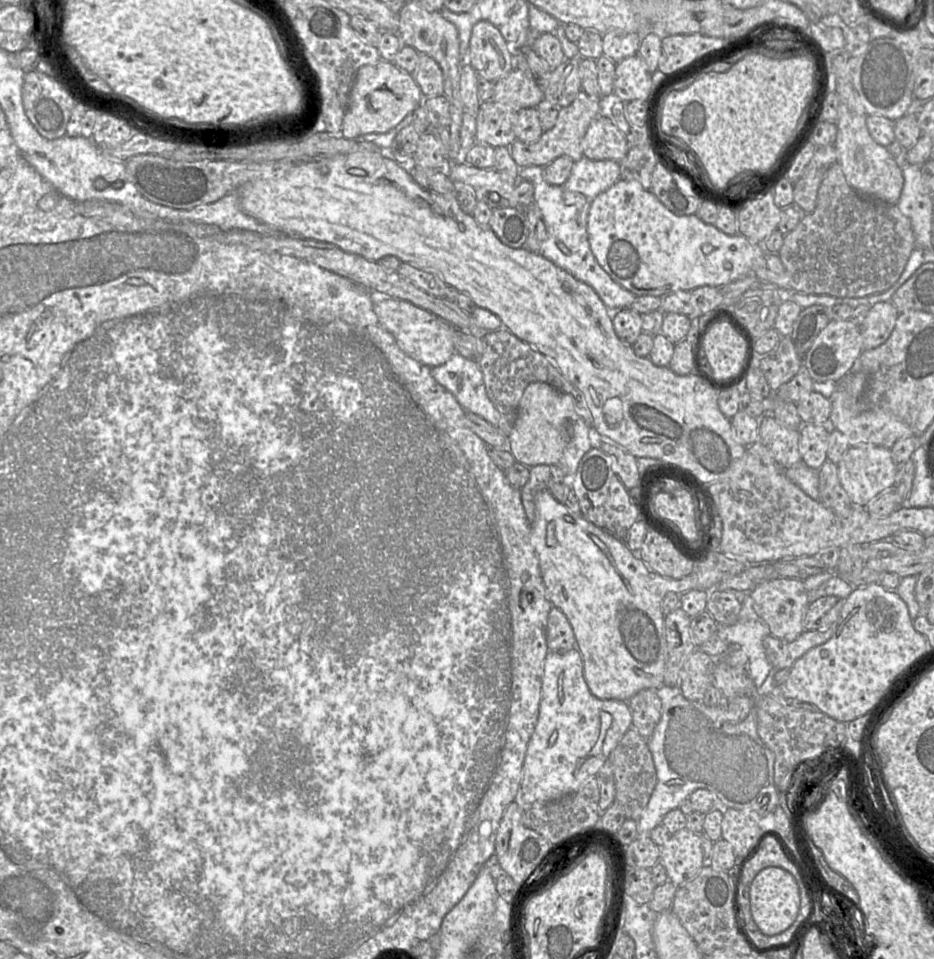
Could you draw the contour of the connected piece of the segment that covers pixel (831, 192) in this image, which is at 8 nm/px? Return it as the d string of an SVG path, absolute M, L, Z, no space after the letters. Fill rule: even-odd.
M836 163L829 168L821 182L814 211L808 213L791 232L784 235L782 247L777 254L785 270L792 274L794 280L794 290L789 291L798 291L799 293L816 295L830 295L843 298L860 298L884 292L892 287L903 273L908 259L915 247L915 237L910 219L905 216L896 205L871 199L854 190L848 184L840 165Z

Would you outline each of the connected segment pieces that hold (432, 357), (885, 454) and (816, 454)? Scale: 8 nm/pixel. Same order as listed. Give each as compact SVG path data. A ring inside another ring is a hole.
M373 294L374 311L382 326L390 332L410 357L418 362L436 367L446 363L454 354L454 330L449 324L427 310L393 297Z
M874 445L852 446L836 465L843 489L851 501L859 506L866 506L870 501L894 486L897 464L888 448Z
M803 424L800 427L798 450L802 463L818 470L828 460L828 441L832 430L830 426L815 424Z

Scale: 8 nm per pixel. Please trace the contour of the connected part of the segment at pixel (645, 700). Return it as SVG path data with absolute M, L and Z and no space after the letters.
M656 689L642 690L627 702L632 714L631 728L644 739L649 739L660 720L663 708Z

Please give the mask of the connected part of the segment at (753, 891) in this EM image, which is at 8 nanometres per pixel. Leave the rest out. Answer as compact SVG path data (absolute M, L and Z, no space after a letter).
M779 867L759 871L749 886L750 911L758 929L766 935L776 935L787 930L796 920L800 910L800 886L797 879Z

